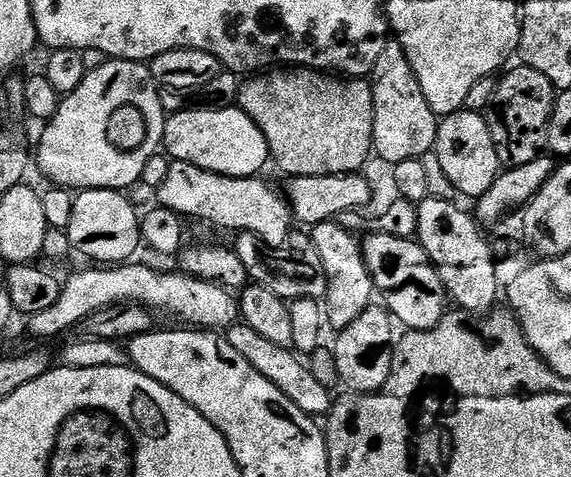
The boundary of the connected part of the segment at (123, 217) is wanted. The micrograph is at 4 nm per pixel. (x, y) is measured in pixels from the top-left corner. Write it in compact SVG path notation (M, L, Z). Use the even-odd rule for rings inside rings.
M81 190L76 194L74 200L74 216L70 216L68 235L73 251L84 258L89 258L92 264L124 264L136 254L136 249L142 246L142 235L140 233L141 215L136 215L132 202L127 193L119 190Z

